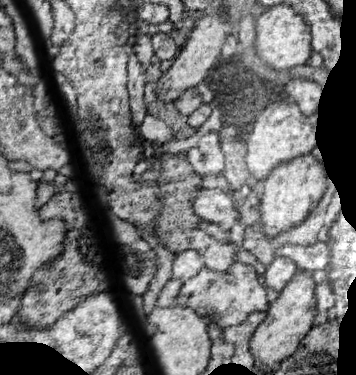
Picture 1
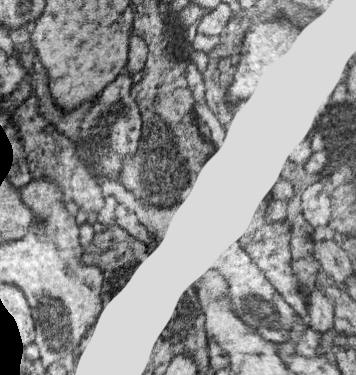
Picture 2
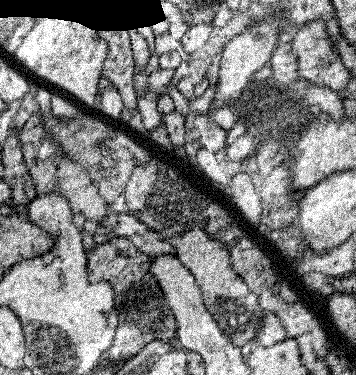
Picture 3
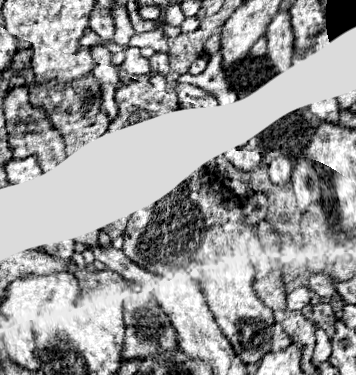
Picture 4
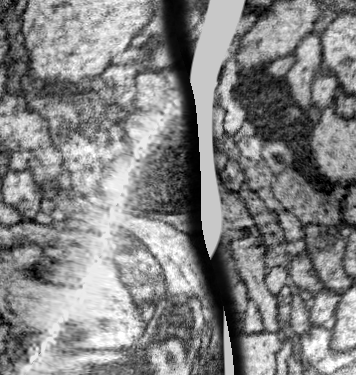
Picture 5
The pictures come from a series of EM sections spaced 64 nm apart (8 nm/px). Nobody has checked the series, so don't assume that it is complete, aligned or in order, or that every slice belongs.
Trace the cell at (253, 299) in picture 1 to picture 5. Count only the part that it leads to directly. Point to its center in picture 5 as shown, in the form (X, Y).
(314, 344)

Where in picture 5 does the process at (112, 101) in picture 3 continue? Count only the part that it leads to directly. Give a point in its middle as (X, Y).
(151, 90)

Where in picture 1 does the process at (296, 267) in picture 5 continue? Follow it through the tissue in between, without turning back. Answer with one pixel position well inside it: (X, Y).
(214, 206)

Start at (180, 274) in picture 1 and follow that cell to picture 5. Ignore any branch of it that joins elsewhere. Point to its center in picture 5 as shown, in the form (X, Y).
(277, 278)

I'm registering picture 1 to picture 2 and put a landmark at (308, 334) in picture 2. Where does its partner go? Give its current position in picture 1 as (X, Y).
(177, 283)

